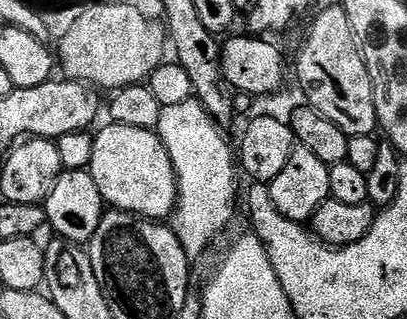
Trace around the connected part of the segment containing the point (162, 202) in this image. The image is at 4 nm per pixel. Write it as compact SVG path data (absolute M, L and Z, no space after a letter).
M107 123L100 133L94 134L94 138L89 172L104 202L144 219L170 218L179 200L179 184L175 178L175 169L171 166L169 151L165 151L158 132Z

